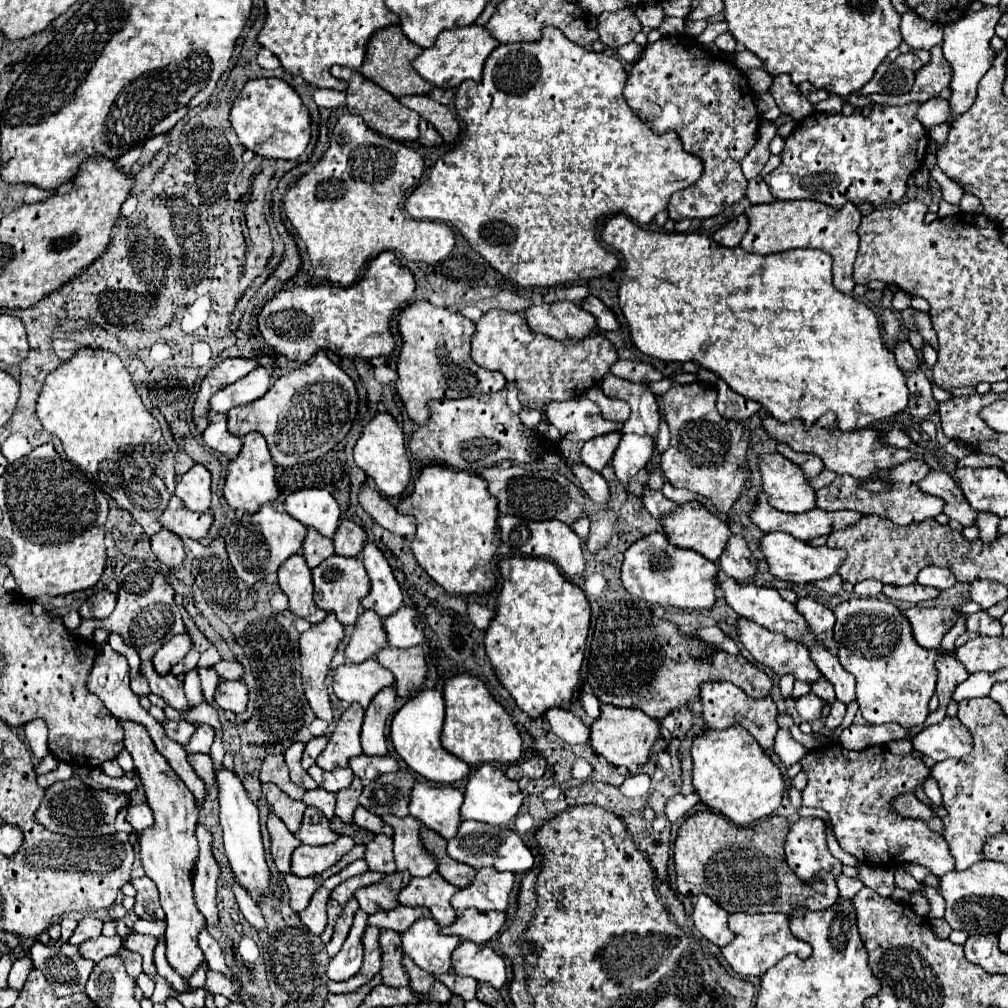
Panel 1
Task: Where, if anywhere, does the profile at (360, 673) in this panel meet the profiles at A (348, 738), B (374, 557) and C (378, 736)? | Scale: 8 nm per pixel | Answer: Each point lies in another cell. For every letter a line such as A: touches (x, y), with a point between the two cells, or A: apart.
A: touches (359, 704)
B: apart
C: touches (377, 693)

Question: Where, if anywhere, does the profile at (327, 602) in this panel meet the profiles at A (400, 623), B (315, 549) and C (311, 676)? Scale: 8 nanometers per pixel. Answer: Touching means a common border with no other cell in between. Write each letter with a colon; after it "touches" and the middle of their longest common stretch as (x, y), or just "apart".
A: apart
B: touches (323, 561)
C: touches (337, 618)

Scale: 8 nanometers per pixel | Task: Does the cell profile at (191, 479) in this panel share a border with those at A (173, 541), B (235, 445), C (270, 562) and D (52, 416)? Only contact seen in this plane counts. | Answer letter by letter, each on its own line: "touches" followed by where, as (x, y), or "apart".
A: apart
B: apart
C: apart
D: touches (175, 485)

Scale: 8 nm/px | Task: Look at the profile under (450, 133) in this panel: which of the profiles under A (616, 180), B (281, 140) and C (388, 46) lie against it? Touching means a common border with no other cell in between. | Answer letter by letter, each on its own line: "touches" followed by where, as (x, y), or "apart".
A: touches (460, 122)
B: apart
C: touches (414, 94)

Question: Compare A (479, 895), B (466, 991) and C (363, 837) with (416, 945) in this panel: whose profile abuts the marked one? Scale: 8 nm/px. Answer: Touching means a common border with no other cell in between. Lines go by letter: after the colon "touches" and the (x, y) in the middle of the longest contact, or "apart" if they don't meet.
A: apart
B: touches (444, 973)
C: apart

